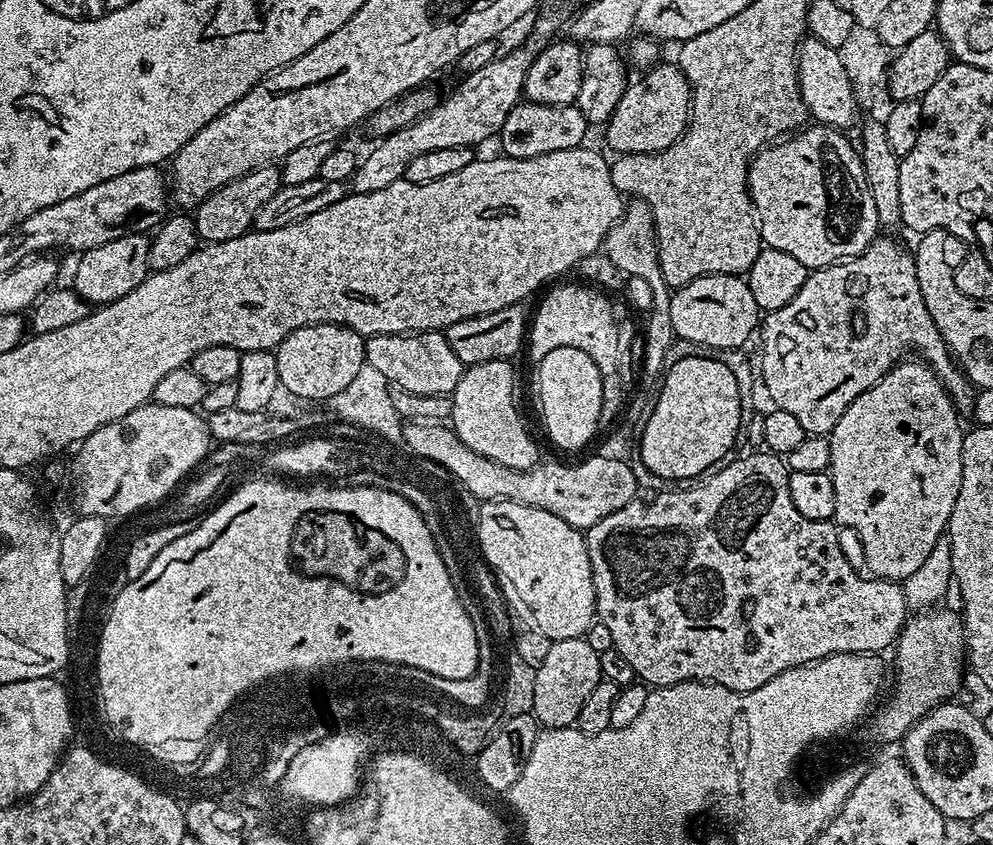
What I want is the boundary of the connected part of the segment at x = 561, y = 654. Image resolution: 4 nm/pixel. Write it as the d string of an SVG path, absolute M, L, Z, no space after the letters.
M583 637L553 641L546 658L536 668L532 713L537 723L544 728L575 725L582 703L602 679L600 672L600 655Z

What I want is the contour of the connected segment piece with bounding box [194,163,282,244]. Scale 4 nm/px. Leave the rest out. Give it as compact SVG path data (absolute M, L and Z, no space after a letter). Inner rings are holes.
M275 163L263 164L242 178L226 182L195 208L196 233L200 235L201 241L209 244L221 244L230 238L246 234L255 225L258 210L262 210L262 206L266 206L266 202L274 198L280 187L282 187L280 170Z

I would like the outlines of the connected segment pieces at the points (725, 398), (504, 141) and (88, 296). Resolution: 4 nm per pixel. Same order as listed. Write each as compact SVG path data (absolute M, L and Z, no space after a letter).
M701 355L686 357L674 363L674 366L663 373L662 383L656 393L656 405L653 407L653 413L650 414L650 420L646 422L645 430L638 439L641 462L654 475L661 476L664 480L688 482L693 478L703 477L709 469L719 465L729 455L727 452L731 450L736 436L738 440L741 435L740 404L742 404L742 397L738 382L729 367L723 365L722 362L712 357L704 358Z
M521 102L510 110L498 137L499 151L510 158L538 158L542 154L554 154L554 150L570 150L585 143L584 135L590 125L582 110L575 104L550 106Z
M128 232L110 242L102 242L102 246L94 246L94 250L79 253L77 260L80 261L72 272L71 287L92 306L103 306L118 298L126 298L126 294L130 294L130 290L137 288L150 274L149 254L150 240L142 232Z

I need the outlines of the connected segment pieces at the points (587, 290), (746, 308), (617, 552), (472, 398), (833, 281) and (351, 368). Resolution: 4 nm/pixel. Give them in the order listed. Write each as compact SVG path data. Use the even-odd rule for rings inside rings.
M564 282L553 283L539 297L539 299L541 298L540 305L537 306L536 313L534 311L531 313L530 327L526 333L526 353L528 352L532 362L539 362L543 356L550 354L550 350L558 350L558 346L574 346L574 350L582 350L584 353L590 354L594 366L598 366L598 370L602 374L600 423L604 426L612 423L615 425L626 408L624 388L620 378L619 360L622 345L618 316L612 313L612 304L608 301L611 299L603 291L583 282L560 283Z
M703 276L694 278L686 286L675 289L671 293L670 317L673 322L675 335L686 342L698 343L702 348L741 348L745 347L748 339L753 339L758 328L758 321L762 313L758 305L754 302L754 294L750 294L750 286L747 279L740 276Z
M756 450L748 455L752 456L744 456L741 460L729 459L707 478L691 486L677 487L680 488L677 492L660 492L645 504L643 499L634 499L622 506L622 510L606 514L602 522L587 529L590 570L594 574L596 619L602 622L602 626L606 626L606 630L610 630L612 647L618 650L618 654L622 654L622 658L626 658L626 662L630 662L630 666L634 666L636 677L652 688L674 686L687 680L704 680L708 684L726 686L726 690L735 692L758 690L758 686L766 686L770 678L778 678L778 674L794 666L809 664L827 656L847 652L883 653L883 648L891 649L895 645L904 628L904 621L910 615L904 589L897 581L869 578L856 573L855 566L848 561L840 545L840 536L836 533L838 528L832 520L815 520L798 514L794 502L790 502L788 466L779 455L767 450Z
M491 360L465 367L458 386L450 394L450 427L470 450L487 460L524 472L541 463L542 456L516 405L516 372L512 366L507 360Z
M877 238L862 254L825 268L811 269L806 282L802 282L802 290L798 290L782 310L774 310L763 317L758 340L759 336L758 376L761 381L764 379L764 388L773 400L771 403L791 414L809 436L831 434L838 418L846 414L846 406L912 353L935 370L936 377L944 383L948 396L956 405L956 411L971 413L977 389L956 363L942 334L938 334L938 326L934 326L934 318L930 318L926 310L916 277L915 255L892 240Z
M311 324L308 328L294 330L286 334L286 338L282 338L280 345L274 349L280 384L302 399L308 399L311 402L317 402L317 400L327 402L334 394L346 389L346 386L350 385L357 376L358 370L365 364L364 342L365 337L359 336L354 330L343 328L341 324Z

